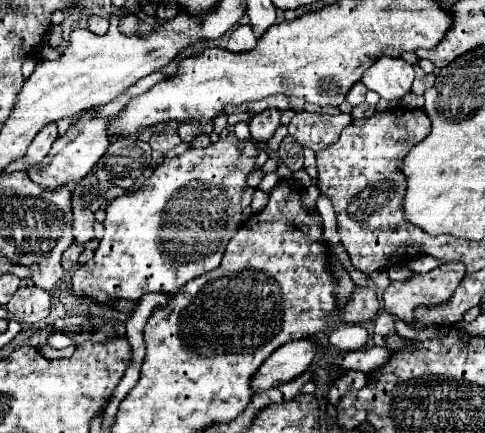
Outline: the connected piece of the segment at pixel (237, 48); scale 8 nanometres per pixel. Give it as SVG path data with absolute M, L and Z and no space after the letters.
M236 26L230 32L230 40L228 40L226 48L234 54L240 54L240 52L254 50L254 46L256 46L256 38L252 34L252 28L250 26Z

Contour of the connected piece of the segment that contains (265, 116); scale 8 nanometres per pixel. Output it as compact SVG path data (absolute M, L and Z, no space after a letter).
M266 110L262 114L252 116L250 134L258 142L268 142L274 136L278 124L280 124L280 112L278 110Z

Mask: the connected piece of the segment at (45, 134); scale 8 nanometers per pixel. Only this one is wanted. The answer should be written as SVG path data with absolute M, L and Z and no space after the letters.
M48 124L44 126L44 130L40 130L40 134L32 140L32 144L28 146L28 152L26 156L14 160L8 168L4 168L4 172L18 172L18 170L26 170L28 166L36 164L36 162L42 162L42 158L48 154L48 150L52 148L54 140L58 138L58 128L56 124Z

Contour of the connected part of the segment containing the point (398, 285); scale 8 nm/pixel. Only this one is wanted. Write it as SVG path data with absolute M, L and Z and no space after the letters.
M448 262L438 266L436 270L428 272L428 274L416 274L412 280L408 282L392 282L386 290L384 290L384 310L390 314L400 316L406 324L410 324L412 328L420 328L414 326L414 310L416 306L438 306L444 304L452 298L452 294L456 292L456 288L460 286L462 278L466 276L466 268L462 262Z

